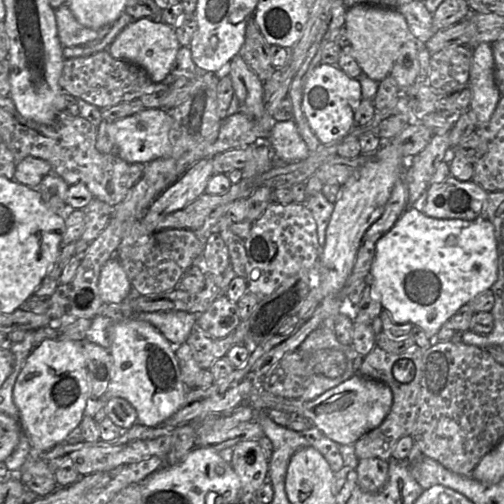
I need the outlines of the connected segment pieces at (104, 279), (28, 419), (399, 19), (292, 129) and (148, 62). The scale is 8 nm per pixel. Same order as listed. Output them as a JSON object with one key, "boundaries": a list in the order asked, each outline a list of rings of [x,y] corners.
{"boundaries":[[[[116,257],[110,258],[102,267],[98,289],[104,304],[119,304],[132,291],[132,284]]],[[[45,339],[26,360],[14,389],[13,400],[31,449],[51,450],[77,428],[90,399],[89,378],[82,341]]],[[[357,4],[348,8],[344,27],[353,48],[354,58],[362,71],[377,82],[390,75],[402,46],[408,40],[414,39],[406,18],[399,10],[371,4]]],[[[294,120],[276,121],[268,139],[275,159],[284,163],[294,163],[309,156],[310,151],[299,134]]],[[[142,18],[126,26],[110,44],[107,51],[116,59],[127,60],[141,67],[152,82],[162,83],[171,73],[180,47],[175,28],[160,19]]]]}

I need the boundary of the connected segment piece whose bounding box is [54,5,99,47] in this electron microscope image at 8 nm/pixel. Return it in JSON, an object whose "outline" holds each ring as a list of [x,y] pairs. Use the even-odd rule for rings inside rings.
{"outline":[[[67,5],[54,10],[58,36],[63,47],[82,46],[99,38],[99,30],[81,25]]]}

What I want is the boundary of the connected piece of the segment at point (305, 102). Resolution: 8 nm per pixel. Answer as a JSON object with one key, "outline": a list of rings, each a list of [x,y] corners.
{"outline":[[[320,63],[309,76],[303,92],[302,109],[309,126],[322,144],[340,142],[354,128],[354,115],[362,100],[361,84],[337,65]]]}

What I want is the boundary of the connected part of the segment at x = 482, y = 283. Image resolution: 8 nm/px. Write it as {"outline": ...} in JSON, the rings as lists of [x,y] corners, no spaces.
{"outline":[[[413,206],[408,207],[397,220],[395,225],[377,241],[375,256],[370,270],[371,285],[375,288],[375,294],[379,298],[383,309],[387,309],[390,312],[390,315],[397,324],[411,323],[420,327],[426,333],[426,335],[433,340],[433,342],[442,325],[448,321],[461,306],[467,304],[479,293],[491,289],[492,285],[497,281],[497,277],[497,242],[495,238],[494,226],[487,217],[481,215],[472,221],[462,219],[437,219],[425,215],[423,212],[417,210]]]}

